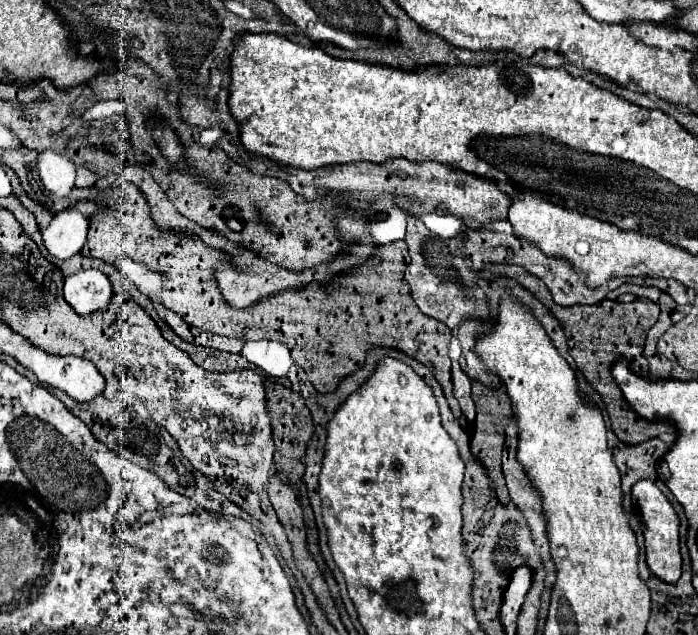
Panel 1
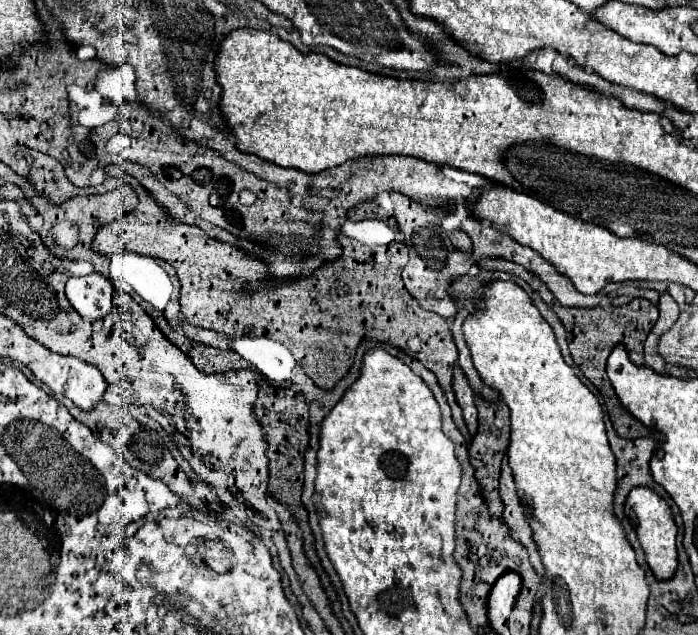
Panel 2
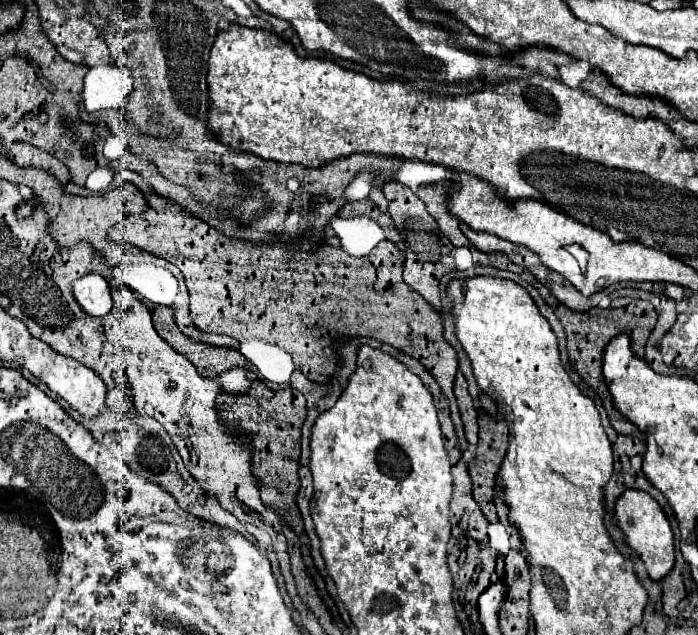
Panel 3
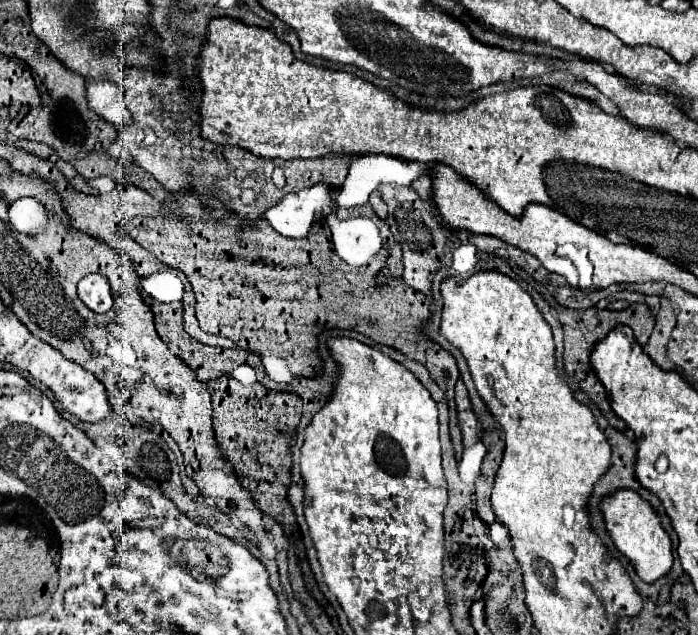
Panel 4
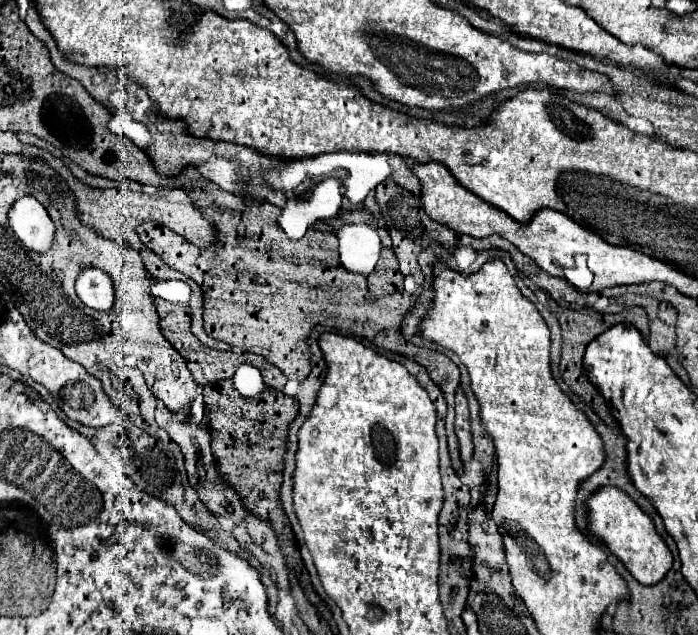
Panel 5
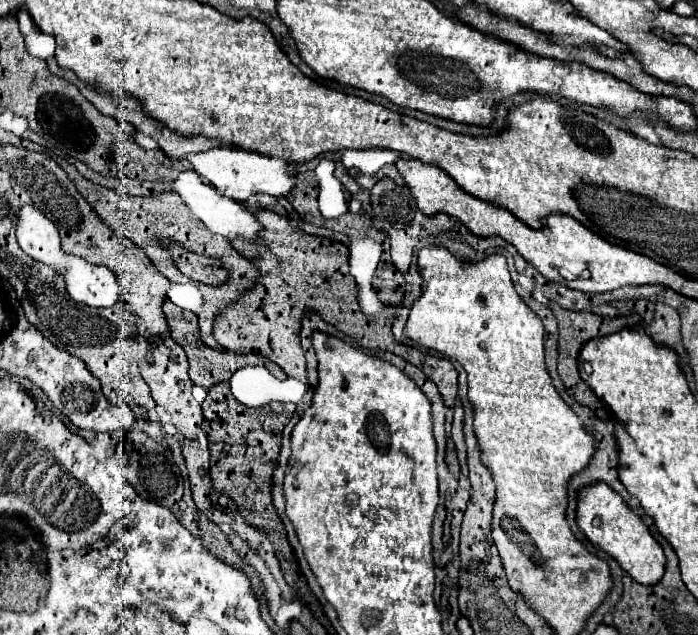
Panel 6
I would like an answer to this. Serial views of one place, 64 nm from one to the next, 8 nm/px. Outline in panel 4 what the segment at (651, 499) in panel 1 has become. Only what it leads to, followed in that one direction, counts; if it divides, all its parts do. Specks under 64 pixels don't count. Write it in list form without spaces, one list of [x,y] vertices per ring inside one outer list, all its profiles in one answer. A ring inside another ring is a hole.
[[[618,490],[612,496],[604,498],[602,510],[604,510],[606,528],[612,536],[612,540],[616,542],[618,550],[634,564],[634,568],[642,580],[654,582],[672,568],[672,540],[666,534],[666,530],[662,528],[660,516],[652,508],[650,502],[646,502],[634,490]]]

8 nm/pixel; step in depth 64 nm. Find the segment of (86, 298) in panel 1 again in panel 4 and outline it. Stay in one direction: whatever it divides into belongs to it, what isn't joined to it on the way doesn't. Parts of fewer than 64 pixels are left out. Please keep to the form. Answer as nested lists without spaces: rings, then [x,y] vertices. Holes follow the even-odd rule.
[[[88,274],[78,282],[78,298],[96,314],[104,314],[112,308],[110,282],[102,274]]]

